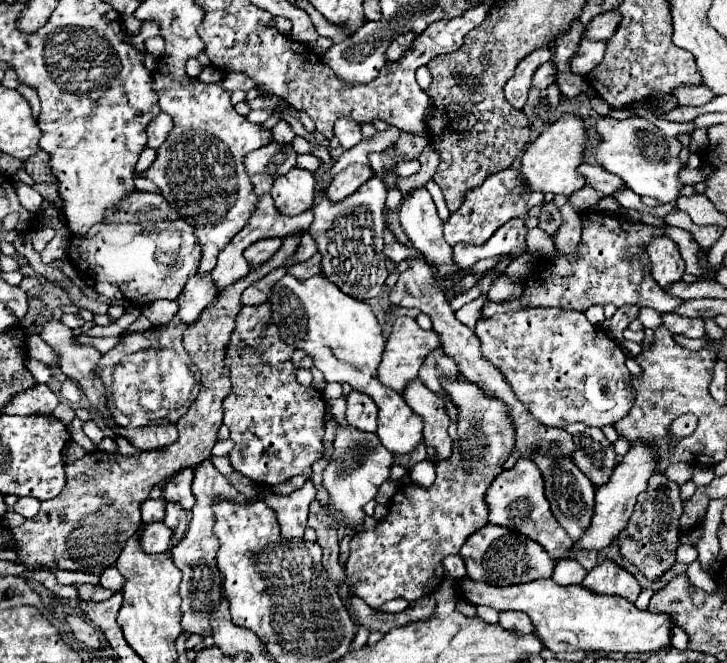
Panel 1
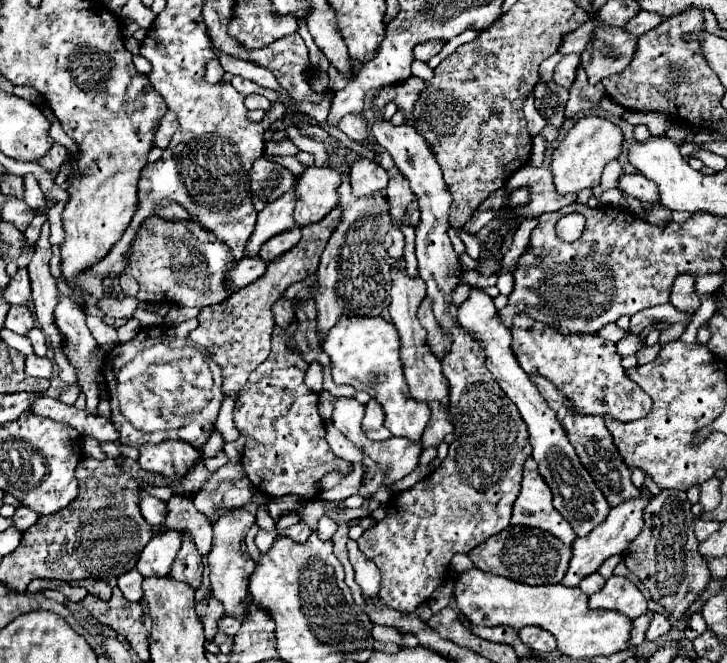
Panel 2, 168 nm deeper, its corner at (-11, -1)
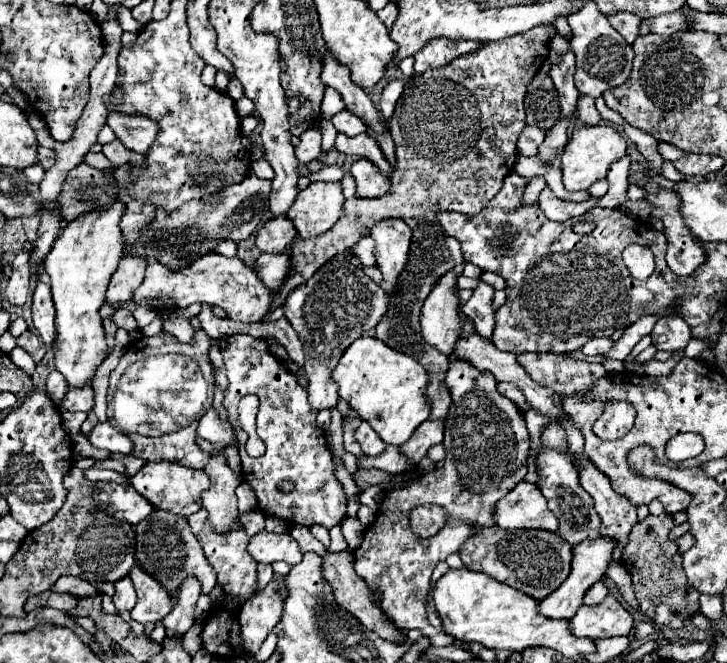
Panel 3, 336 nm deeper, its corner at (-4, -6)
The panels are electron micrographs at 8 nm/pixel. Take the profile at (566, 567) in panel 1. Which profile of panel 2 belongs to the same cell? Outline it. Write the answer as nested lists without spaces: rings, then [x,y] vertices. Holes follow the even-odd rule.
[[[594,572],[594,574],[586,576],[586,578],[582,578],[580,590],[584,590],[584,592],[590,596],[590,594],[594,594],[596,590],[600,590],[600,586],[604,586],[604,582],[606,582],[606,580],[604,580],[598,572]]]

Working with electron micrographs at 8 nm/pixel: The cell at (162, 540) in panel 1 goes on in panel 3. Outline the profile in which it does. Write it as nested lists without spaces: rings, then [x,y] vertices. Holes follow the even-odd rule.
[[[137,567],[131,569],[131,581],[137,591],[137,605],[131,611],[131,619],[137,623],[149,623],[149,621],[161,621],[167,613],[171,613],[173,603],[149,575],[143,575],[143,571],[137,571]]]

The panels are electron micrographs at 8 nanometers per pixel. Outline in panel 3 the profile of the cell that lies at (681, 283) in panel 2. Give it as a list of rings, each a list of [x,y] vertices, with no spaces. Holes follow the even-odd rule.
[[[669,315],[657,321],[655,329],[651,331],[651,339],[659,351],[673,353],[673,351],[683,351],[687,347],[691,331],[689,325],[679,315]]]

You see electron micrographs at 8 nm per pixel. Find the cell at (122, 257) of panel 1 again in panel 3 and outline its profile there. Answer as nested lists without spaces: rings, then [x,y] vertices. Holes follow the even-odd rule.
[[[209,253],[201,259],[197,259],[193,265],[189,265],[185,271],[169,271],[167,267],[161,267],[161,263],[147,263],[145,281],[135,291],[133,301],[137,305],[147,305],[157,311],[173,311],[173,309],[185,309],[191,303],[205,303],[209,307],[221,307],[229,313],[229,319],[233,321],[245,321],[245,323],[259,323],[263,321],[273,303],[273,291],[267,289],[255,275],[251,267],[247,267],[241,259],[223,257],[219,253]]]

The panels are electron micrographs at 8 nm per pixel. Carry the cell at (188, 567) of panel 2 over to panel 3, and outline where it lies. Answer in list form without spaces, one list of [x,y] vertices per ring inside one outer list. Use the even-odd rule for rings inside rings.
[[[195,577],[185,579],[185,583],[181,585],[177,597],[173,599],[173,611],[163,619],[165,631],[167,635],[185,635],[187,629],[193,625],[193,609],[195,609],[195,601],[201,593],[201,585]]]

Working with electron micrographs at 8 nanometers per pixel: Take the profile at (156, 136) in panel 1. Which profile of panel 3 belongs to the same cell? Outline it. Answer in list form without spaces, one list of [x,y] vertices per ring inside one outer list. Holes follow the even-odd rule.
[[[109,111],[107,125],[113,129],[115,137],[131,151],[145,153],[153,145],[153,139],[157,137],[157,123],[145,117],[133,117],[133,115],[117,115],[115,111]]]

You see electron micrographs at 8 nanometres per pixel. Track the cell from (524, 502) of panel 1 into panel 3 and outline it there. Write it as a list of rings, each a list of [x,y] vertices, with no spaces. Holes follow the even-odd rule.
[[[521,481],[495,505],[495,523],[501,529],[547,529],[557,531],[557,517],[549,511],[537,485]]]

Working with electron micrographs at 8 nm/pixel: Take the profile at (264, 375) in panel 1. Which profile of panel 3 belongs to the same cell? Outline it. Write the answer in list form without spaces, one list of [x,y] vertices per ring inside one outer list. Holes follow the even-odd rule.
[[[237,335],[229,343],[231,345],[225,351],[225,357],[227,357],[225,367],[235,373],[229,375],[229,387],[225,391],[223,407],[227,409],[229,421],[237,427],[243,481],[247,481],[257,495],[255,511],[261,511],[265,517],[277,517],[289,527],[323,525],[331,529],[333,525],[341,523],[341,519],[347,515],[347,501],[345,501],[345,491],[341,483],[335,479],[335,471],[333,471],[335,465],[333,465],[333,455],[329,451],[327,439],[315,423],[315,417],[319,411],[313,409],[307,401],[307,389],[301,387],[295,375],[289,373],[269,353],[269,343],[265,339]],[[245,393],[255,393],[261,399],[261,407],[257,415],[257,435],[267,445],[267,451],[259,459],[253,459],[247,455],[245,451],[247,433],[237,425],[239,421],[237,405],[241,395]],[[283,479],[291,479],[295,483],[295,491],[281,493],[277,489],[277,483]]]

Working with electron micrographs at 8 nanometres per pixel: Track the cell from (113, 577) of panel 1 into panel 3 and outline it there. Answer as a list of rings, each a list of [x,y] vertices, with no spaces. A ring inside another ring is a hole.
[[[129,577],[119,579],[115,583],[115,595],[113,595],[113,603],[117,607],[117,611],[131,611],[135,607],[137,595],[133,591],[133,583]]]

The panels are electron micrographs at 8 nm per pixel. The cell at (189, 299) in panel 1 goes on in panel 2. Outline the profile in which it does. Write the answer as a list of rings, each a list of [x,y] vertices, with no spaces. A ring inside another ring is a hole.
[[[258,256],[256,258],[242,258],[238,260],[238,264],[228,270],[228,278],[226,278],[226,286],[230,290],[238,290],[238,288],[244,288],[246,284],[250,284],[252,280],[260,278],[266,270],[266,264],[264,260],[260,260]]]

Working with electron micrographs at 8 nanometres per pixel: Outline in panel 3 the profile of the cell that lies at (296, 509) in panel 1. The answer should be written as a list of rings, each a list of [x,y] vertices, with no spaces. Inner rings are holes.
[[[259,531],[257,535],[251,537],[247,551],[257,563],[285,561],[289,565],[297,565],[303,559],[303,553],[301,553],[297,541],[289,533],[279,535],[279,533]]]

